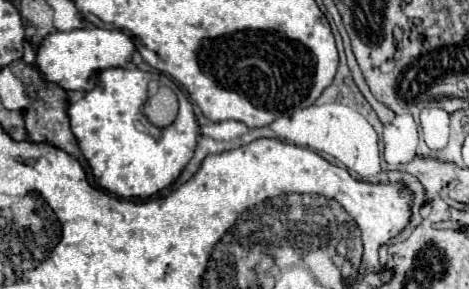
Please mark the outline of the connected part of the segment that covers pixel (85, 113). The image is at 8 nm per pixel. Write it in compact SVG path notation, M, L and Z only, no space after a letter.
M127 68L103 70L97 86L79 102L69 104L67 110L71 130L93 168L97 184L121 198L149 198L169 188L189 164L201 136L193 106L181 88L175 88L179 114L171 126L159 128L147 120L143 106L147 100L147 86L153 78L159 78L159 74Z

